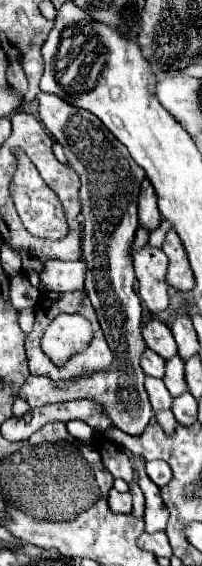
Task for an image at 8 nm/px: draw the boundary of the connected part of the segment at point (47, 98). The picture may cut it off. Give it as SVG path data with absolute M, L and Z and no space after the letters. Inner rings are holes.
M39 92L39 116L51 136L61 144L71 168L81 178L81 204L83 204L83 258L87 264L85 292L97 312L101 330L109 338L113 350L113 364L105 372L81 378L79 382L55 382L43 376L29 376L19 388L19 394L27 396L31 408L51 402L67 402L91 398L103 406L113 426L127 434L141 434L151 420L151 404L143 386L145 374L139 366L139 358L145 350L141 336L141 300L133 290L135 272L131 260L131 242L137 230L137 196L145 178L143 170L131 162L127 148L103 126L103 122L81 108L69 106L65 100L53 94ZM71 116L71 126L69 126Z

